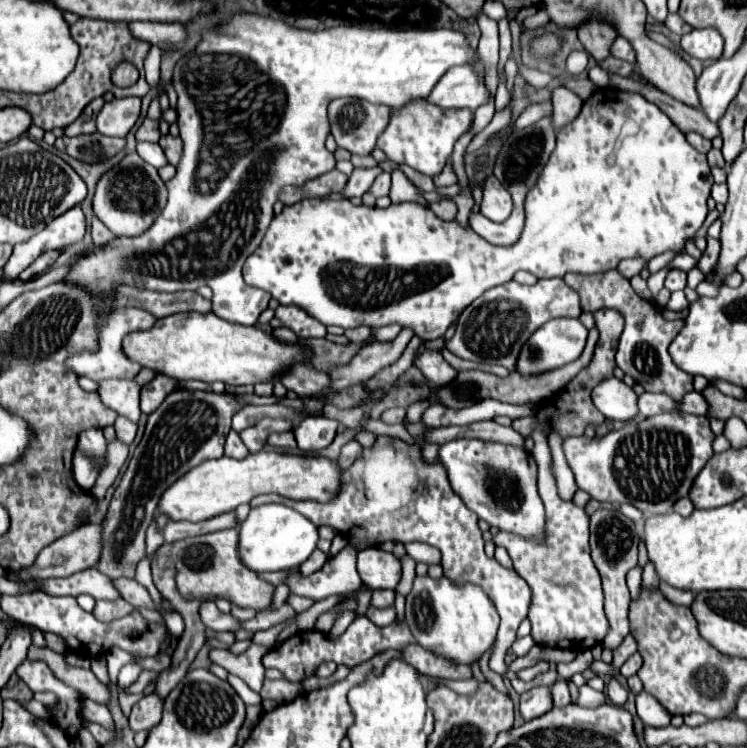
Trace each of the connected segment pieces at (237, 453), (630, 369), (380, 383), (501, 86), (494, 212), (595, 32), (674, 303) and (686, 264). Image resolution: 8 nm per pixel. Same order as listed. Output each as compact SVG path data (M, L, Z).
M230 432L226 436L226 452L224 454L230 456L230 458L238 458L238 460L248 456L248 450L244 448L244 444L242 444L242 440L240 440L240 436L236 432Z
M608 270L602 274L568 274L564 282L580 296L582 312L596 312L602 308L618 310L624 316L624 332L620 336L616 364L624 374L632 376L638 384L644 386L646 392L668 392L674 398L682 398L686 392L692 392L692 374L676 368L670 358L668 346L678 336L684 320L664 320L658 310L654 310L646 300L638 298L628 280L620 276L616 270Z
M412 338L410 342L408 342L408 348L406 348L406 352L392 364L392 366L388 366L388 368L382 368L380 370L380 374L376 374L372 380L368 380L368 382L364 382L364 386L368 388L368 390L376 390L376 388L390 388L410 366L412 366L412 362L414 362L414 354L416 354L416 350L418 350L418 346L422 344L422 340L420 338Z
M505 81L498 82L498 90L496 90L496 110L502 110L510 100L510 92Z
M488 174L484 180L484 198L480 204L480 212L492 222L504 222L512 212L512 198L494 174Z
M588 18L580 24L578 28L578 38L584 44L586 52L590 52L596 60L602 60L608 56L610 46L616 38L616 32L612 32L614 28L608 26L604 20L598 18Z
M680 290L680 292L672 292L672 298L670 298L670 302L666 304L670 310L676 310L676 312L682 312L684 308L688 308L686 306L686 296L684 296L684 292Z
M682 252L682 254L678 254L678 256L672 260L672 264L670 264L670 266L672 266L672 268L678 268L678 270L688 272L688 270L692 270L692 268L696 266L696 258L692 258L690 254Z

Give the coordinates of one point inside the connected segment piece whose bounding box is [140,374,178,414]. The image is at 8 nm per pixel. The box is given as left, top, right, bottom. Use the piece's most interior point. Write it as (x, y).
(153, 394)

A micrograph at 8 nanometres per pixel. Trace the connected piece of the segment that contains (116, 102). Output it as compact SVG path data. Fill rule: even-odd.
M114 98L98 114L98 132L106 136L126 136L140 116L140 98Z

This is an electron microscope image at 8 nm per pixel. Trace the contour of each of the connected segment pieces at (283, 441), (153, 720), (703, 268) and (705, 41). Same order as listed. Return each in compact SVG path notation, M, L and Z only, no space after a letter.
M282 432L282 434L270 434L268 444L274 448L296 448L296 440L292 432Z
M156 692L150 694L150 696L144 696L140 702L136 702L132 706L130 728L134 732L138 732L138 730L152 730L160 722L162 706L164 706L164 700Z
M708 238L708 246L706 246L706 250L704 250L704 254L702 254L700 262L698 262L698 268L700 268L700 272L704 276L710 274L710 270L714 268L718 256L720 256L720 242L714 240L714 238Z
M702 28L702 30L692 30L690 34L684 34L680 46L686 54L698 60L718 60L722 56L724 40L720 32L712 28Z

